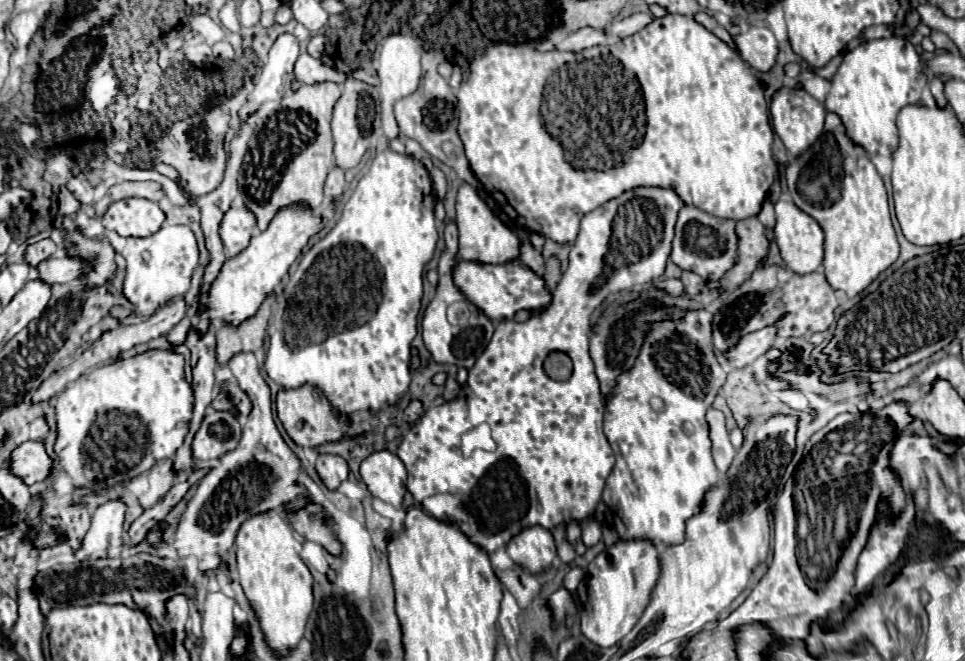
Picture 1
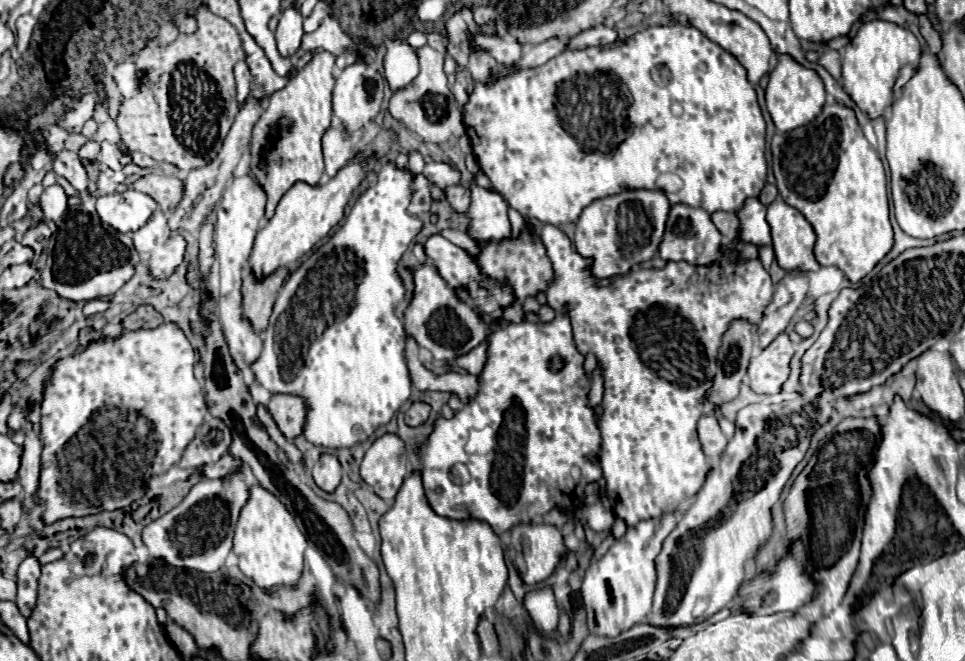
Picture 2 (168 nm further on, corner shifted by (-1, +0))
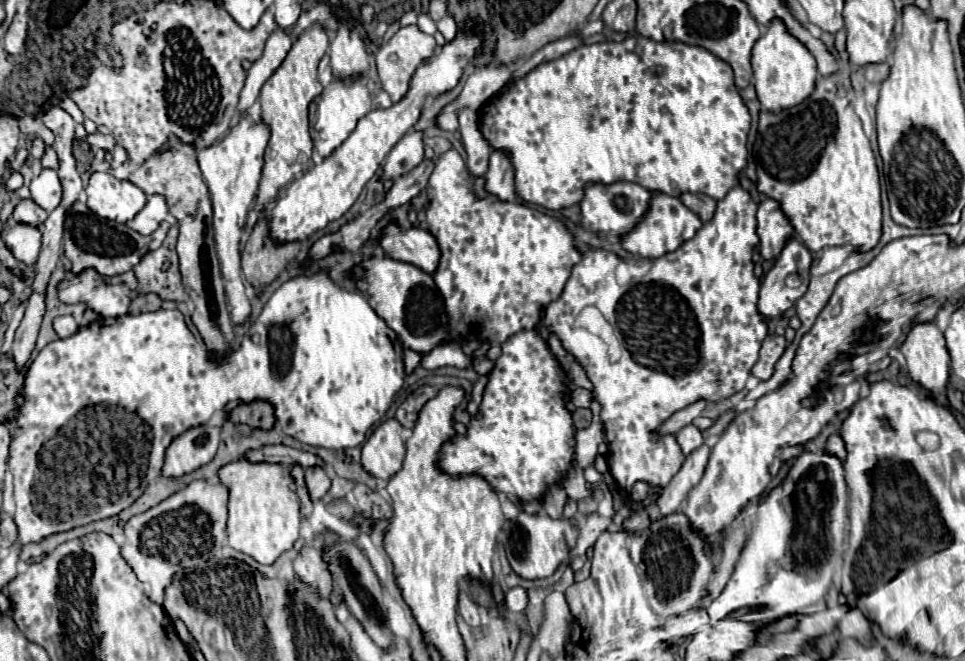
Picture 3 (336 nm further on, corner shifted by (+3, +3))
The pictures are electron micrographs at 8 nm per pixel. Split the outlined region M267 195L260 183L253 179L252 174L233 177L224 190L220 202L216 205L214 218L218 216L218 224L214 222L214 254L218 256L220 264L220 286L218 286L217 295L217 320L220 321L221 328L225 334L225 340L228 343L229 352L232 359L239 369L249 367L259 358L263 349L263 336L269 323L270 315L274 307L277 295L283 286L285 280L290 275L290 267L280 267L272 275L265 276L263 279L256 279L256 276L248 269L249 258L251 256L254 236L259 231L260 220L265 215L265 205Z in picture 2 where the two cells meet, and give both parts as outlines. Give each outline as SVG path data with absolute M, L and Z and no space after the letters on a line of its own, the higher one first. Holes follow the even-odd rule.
M252 174L233 177L224 190L220 202L216 205L214 218L218 216L218 224L214 222L214 254L220 264L220 286L217 295L217 320L228 343L229 352L239 369L249 367L259 358L263 349L263 336L253 331L252 324L245 319L241 300L243 271L248 268L254 236L259 231L260 220L265 215L267 195L260 183L253 179Z
M280 267L272 275L256 279L248 268L244 269L241 304L245 319L252 324L253 331L264 334L272 314L274 301L281 286L289 277L290 270L290 267Z

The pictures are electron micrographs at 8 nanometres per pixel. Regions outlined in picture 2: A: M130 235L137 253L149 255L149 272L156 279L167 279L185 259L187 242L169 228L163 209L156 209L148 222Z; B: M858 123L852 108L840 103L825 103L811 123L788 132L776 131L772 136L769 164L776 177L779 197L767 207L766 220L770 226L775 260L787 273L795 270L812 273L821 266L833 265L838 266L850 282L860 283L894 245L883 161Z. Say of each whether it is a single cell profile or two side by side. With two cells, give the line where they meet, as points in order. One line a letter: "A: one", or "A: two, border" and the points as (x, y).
A: one
B: two, border (778, 198), (780, 197), (795, 207), (811, 226), (815, 234), (813, 256), (820, 266)

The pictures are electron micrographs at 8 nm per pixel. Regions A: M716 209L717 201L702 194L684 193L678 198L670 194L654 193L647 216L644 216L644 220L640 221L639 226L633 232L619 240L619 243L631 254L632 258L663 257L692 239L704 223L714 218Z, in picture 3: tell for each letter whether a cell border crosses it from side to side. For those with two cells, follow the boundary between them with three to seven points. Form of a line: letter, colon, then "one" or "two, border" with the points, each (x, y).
A: two, border (679, 197), (691, 210), (704, 222)

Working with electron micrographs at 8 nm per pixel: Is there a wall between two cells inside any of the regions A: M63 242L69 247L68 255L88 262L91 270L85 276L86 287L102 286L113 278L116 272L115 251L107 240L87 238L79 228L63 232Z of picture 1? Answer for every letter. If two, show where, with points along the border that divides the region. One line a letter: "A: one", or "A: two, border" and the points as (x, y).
A: one

